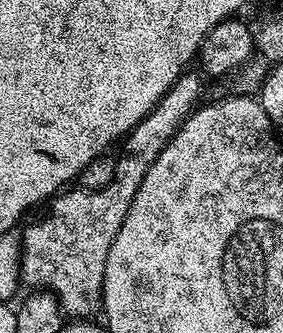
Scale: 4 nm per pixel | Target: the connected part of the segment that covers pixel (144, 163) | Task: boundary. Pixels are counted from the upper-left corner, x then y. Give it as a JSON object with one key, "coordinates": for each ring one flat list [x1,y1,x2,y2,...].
{"coordinates":[[184,73,177,77,177,81,172,85,170,90,163,95,161,101,153,108,153,110,142,119,136,127,130,131,128,135,122,140,121,148,123,147,123,152,117,155,115,159,115,172,113,173,113,181,109,181,109,185,105,185,105,189,97,189,96,191,85,191,82,189,67,189,62,193,54,196,50,200,47,215,43,215,31,228,27,231,27,236,22,236,21,248,22,248,22,258,20,259,20,273,21,279,24,284,31,286,31,289,39,288,45,291,50,291,51,294,56,295,59,299,59,306,62,307,64,316,67,317,91,317,91,315,100,310,101,307,101,296,103,294,103,278,105,277,105,261,109,257,109,249,113,245,113,241,117,237,117,229,121,229,121,221,125,221,125,213,129,213,129,205,133,205,133,197,137,197,137,189,141,189,141,181,145,181,145,173,149,173,149,169,153,169,153,161,157,161,157,157,161,157,161,153,165,149,165,145,169,145,171,138,179,132,179,127,185,120,187,120,188,115,192,111,196,110,199,98,203,95,203,79,202,74,191,75,192,73]]}

